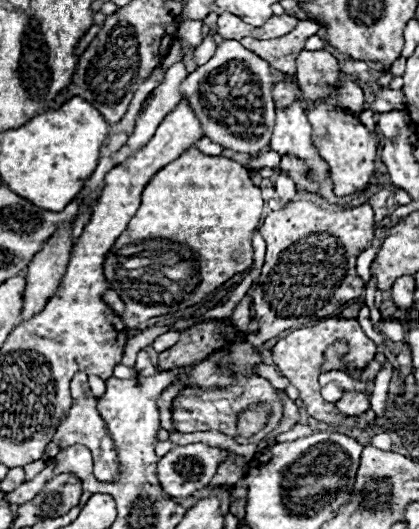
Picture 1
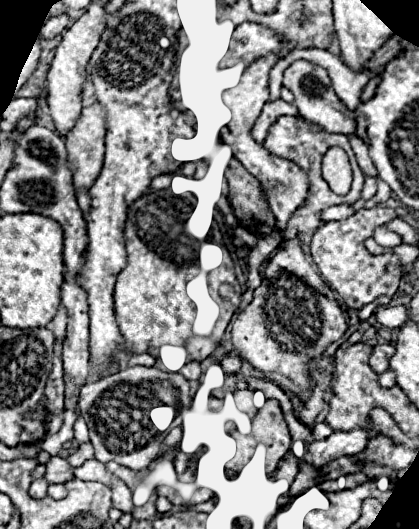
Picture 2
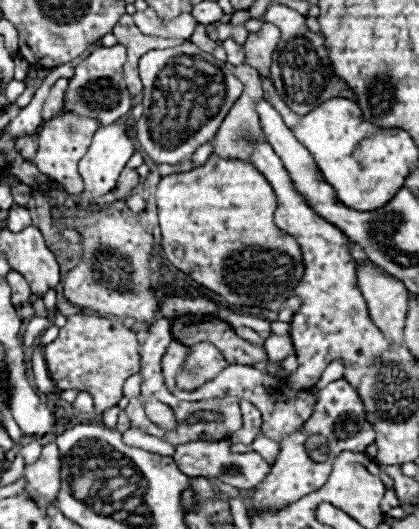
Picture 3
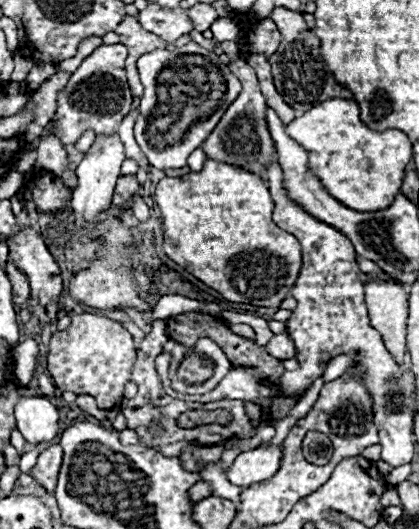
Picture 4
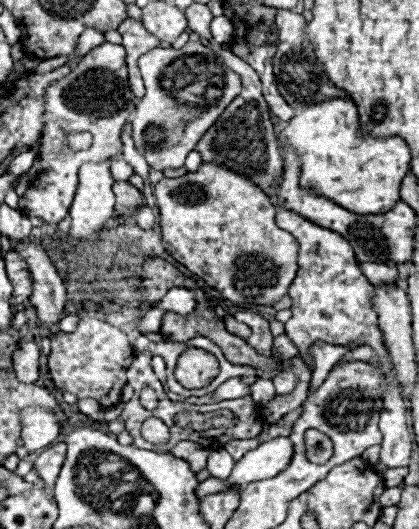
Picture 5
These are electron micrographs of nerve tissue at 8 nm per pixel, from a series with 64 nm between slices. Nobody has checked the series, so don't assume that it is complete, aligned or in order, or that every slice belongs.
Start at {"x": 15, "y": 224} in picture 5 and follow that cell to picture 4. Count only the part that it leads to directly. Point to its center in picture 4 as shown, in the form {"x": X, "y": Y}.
{"x": 3, "y": 219}

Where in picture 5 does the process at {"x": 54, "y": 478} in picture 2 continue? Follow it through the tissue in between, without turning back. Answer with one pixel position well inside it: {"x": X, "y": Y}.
{"x": 199, "y": 16}

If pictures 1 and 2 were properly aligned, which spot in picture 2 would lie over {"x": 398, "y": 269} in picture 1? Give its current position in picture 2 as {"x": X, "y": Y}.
{"x": 366, "y": 371}

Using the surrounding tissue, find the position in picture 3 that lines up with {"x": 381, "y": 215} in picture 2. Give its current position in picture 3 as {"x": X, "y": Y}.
{"x": 99, "y": 405}

